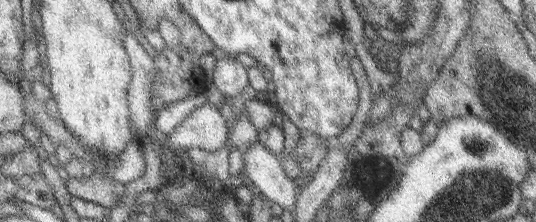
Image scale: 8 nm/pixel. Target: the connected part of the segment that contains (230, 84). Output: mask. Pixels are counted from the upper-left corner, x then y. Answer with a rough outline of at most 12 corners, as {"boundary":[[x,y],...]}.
{"boundary":[[233,57],[215,60],[210,82],[223,97],[249,87]]}

